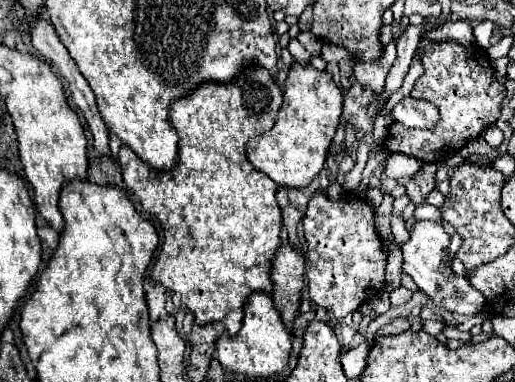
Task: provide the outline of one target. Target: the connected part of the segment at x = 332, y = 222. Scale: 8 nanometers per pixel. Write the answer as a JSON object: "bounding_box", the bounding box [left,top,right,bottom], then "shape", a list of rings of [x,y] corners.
{"bounding_box":[303,192,387,318],"shape":[[[315,192],[307,204],[303,228],[309,258],[307,288],[313,304],[323,306],[335,318],[343,318],[381,292],[387,252],[375,232],[371,204],[353,194],[341,200],[329,200],[323,192]]]}

